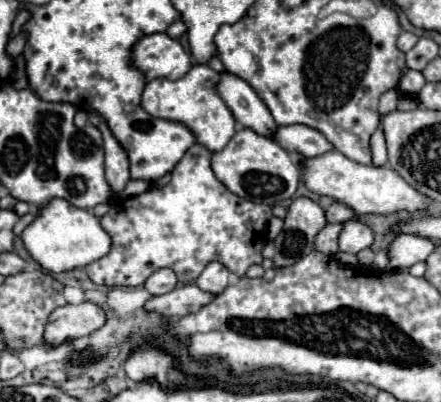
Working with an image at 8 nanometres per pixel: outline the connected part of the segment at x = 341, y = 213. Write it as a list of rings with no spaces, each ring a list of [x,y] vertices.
[[[331,203],[331,207],[325,211],[325,215],[327,215],[327,221],[329,223],[345,223],[345,221],[349,221],[351,217],[353,217],[353,211],[347,207],[347,205],[343,205],[343,203]]]

